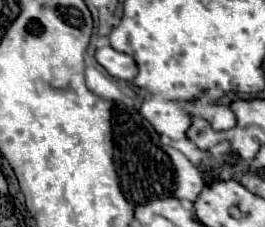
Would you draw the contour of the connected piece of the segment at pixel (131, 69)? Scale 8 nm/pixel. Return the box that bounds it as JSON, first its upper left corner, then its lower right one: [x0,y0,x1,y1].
[97,46,137,82]

